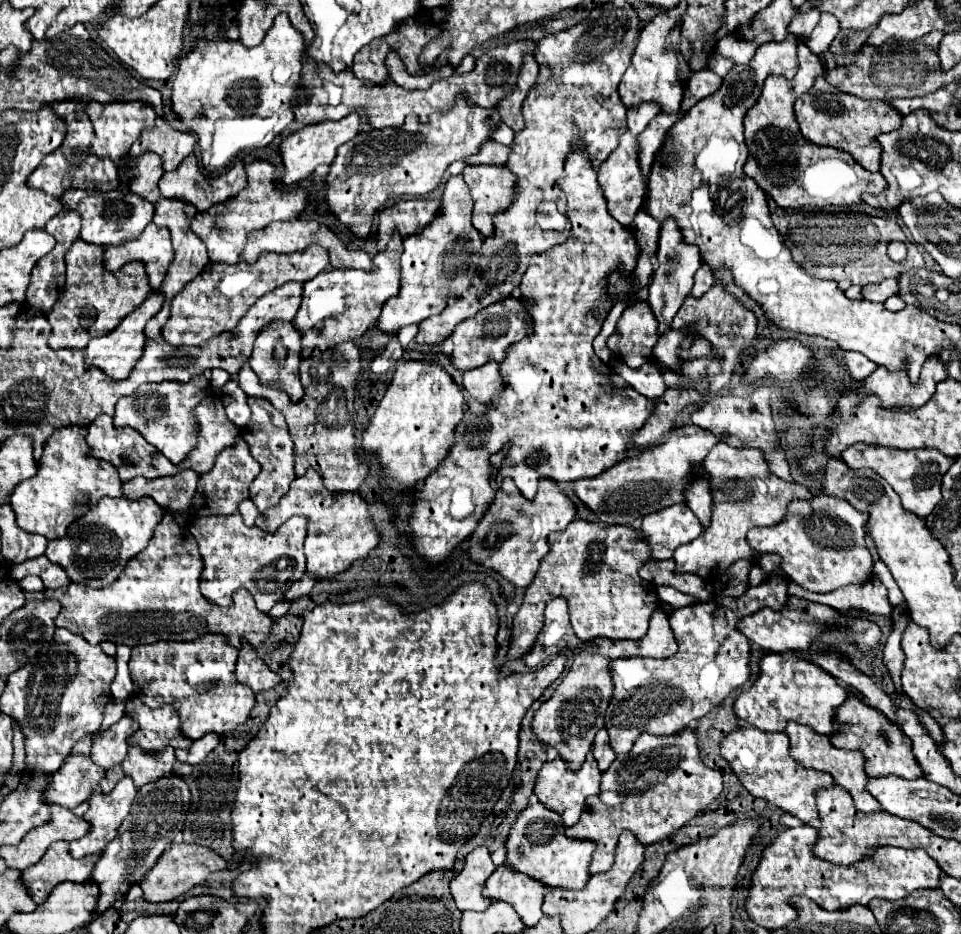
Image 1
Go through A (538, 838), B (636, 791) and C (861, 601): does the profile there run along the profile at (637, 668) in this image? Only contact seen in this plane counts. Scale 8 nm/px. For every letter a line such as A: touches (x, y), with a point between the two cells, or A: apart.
A: apart
B: touches (653, 735)
C: touches (785, 581)

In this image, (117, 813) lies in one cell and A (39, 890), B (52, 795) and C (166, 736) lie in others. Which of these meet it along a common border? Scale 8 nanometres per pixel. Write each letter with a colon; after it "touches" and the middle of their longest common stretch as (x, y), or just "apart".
A: touches (81, 857)
B: touches (92, 794)
C: apart

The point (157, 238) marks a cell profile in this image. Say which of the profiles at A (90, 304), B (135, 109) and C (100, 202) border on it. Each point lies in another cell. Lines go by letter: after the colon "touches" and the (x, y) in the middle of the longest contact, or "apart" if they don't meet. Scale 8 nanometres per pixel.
A: touches (123, 265)
B: apart
C: touches (129, 239)

